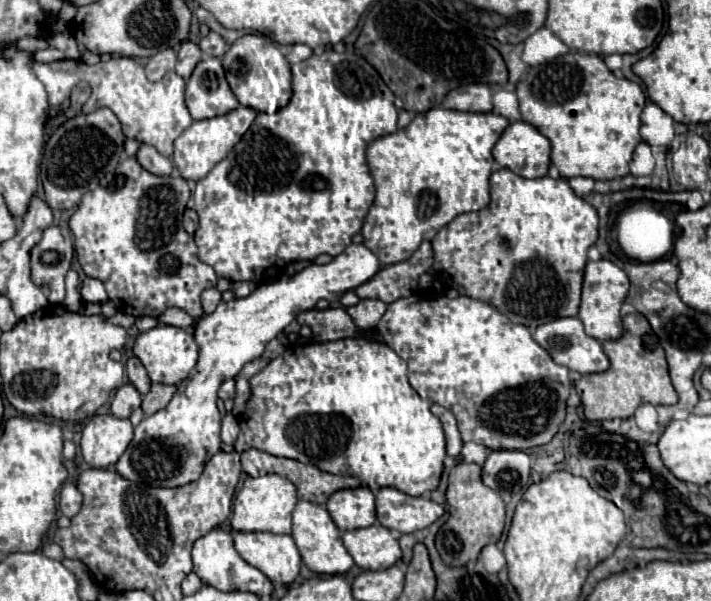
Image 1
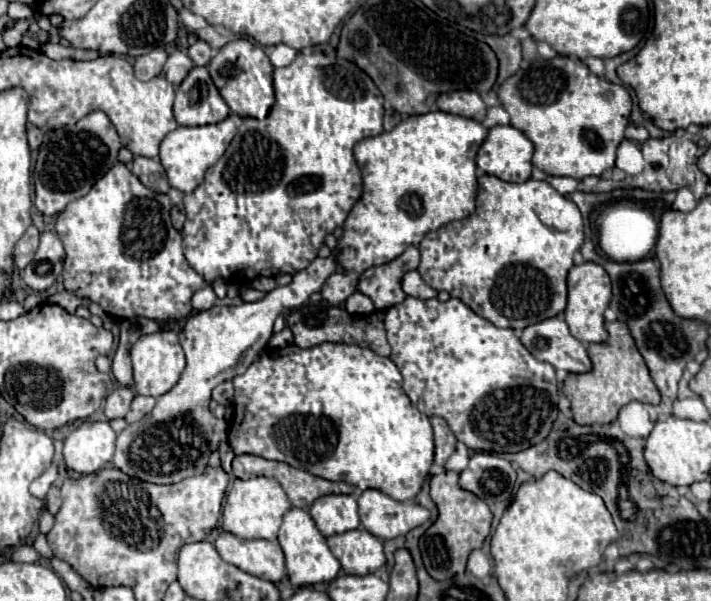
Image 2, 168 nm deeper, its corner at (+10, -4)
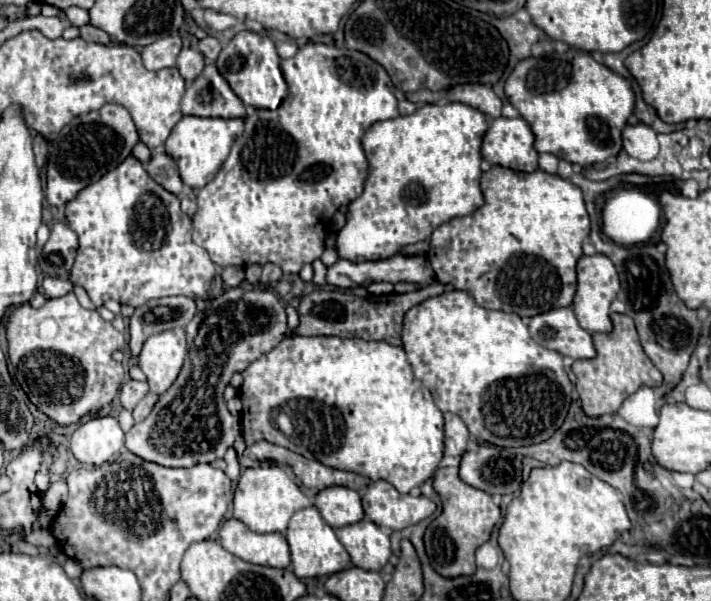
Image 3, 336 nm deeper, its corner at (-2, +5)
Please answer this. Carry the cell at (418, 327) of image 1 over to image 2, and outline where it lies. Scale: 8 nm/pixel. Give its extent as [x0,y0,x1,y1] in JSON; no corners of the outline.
[384,297,558,453]

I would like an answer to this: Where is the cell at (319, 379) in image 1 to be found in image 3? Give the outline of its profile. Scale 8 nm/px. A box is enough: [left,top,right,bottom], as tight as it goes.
[240,336,442,494]

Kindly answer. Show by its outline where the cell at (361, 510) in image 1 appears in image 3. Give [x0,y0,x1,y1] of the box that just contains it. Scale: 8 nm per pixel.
[314,486,364,528]

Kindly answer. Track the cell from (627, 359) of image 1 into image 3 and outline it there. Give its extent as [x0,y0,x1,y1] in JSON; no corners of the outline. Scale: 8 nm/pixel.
[572,314,662,416]

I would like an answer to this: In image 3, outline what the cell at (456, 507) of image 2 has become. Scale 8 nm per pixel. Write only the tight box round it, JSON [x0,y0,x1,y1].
[424,468,500,578]

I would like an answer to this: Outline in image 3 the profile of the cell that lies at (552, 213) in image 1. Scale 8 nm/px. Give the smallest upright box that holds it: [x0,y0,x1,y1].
[428,166,590,318]

